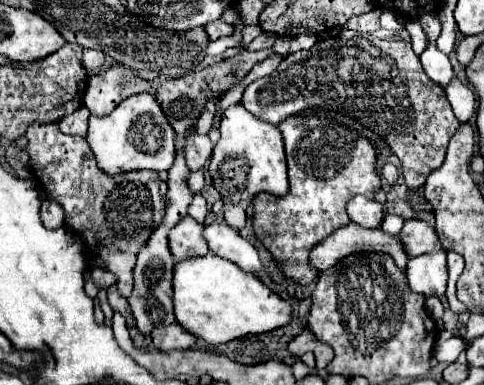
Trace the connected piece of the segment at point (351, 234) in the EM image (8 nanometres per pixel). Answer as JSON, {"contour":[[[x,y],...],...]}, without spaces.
{"contour":[[[345,225],[331,233],[327,239],[317,243],[309,253],[309,263],[313,269],[323,271],[337,265],[341,259],[353,253],[363,251],[383,251],[393,257],[397,267],[407,269],[407,253],[403,253],[403,245],[399,245],[397,237],[383,233],[381,229],[363,229],[361,225]]]}

